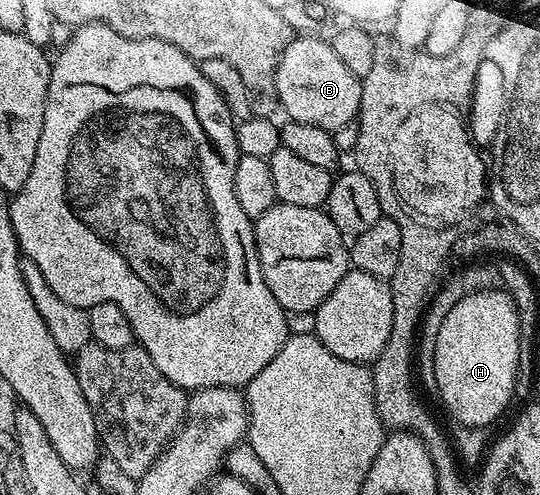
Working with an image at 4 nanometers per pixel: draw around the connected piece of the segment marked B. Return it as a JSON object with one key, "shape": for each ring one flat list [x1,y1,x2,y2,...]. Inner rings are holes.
{"shape":[[299,34,285,46,275,71,275,96,290,119,309,122,309,126,321,126,321,130,333,134,358,117,363,81,349,74,340,56,333,51,330,39,319,38,315,34]]}

